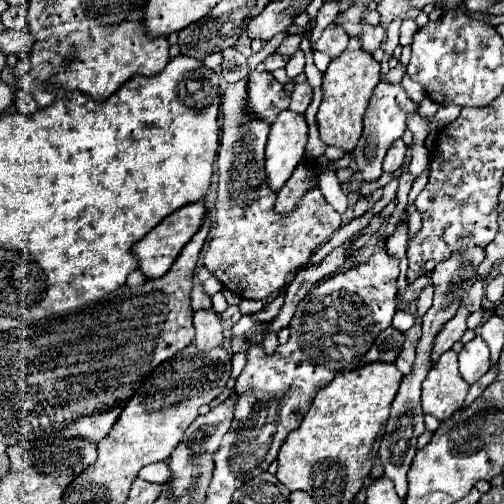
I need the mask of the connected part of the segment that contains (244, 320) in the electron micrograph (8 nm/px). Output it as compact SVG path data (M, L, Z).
M243 315L242 318L234 324L232 328L233 336L241 335L246 333L257 320L252 319L251 316Z

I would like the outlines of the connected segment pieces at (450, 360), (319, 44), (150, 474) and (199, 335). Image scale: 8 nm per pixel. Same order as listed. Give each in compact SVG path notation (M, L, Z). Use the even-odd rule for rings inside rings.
M453 350L443 352L423 382L423 412L439 420L447 420L455 410L461 408L467 390L469 384L457 372L457 354Z
M331 24L323 30L321 38L313 44L313 50L325 52L331 56L331 60L335 60L335 56L339 56L339 52L343 52L343 48L347 48L347 32L343 30L343 26L339 24Z
M155 462L155 464L143 466L139 470L139 478L147 482L155 482L155 484L167 484L171 478L171 472L167 468L167 462Z
M199 310L199 312L195 312L193 326L195 326L195 340L193 340L193 344L199 350L207 352L207 350L223 344L221 320L217 318L217 314L213 310Z

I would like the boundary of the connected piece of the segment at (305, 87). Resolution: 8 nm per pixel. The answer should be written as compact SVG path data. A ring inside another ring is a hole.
M297 84L293 94L291 94L291 104L289 104L289 110L293 112L299 112L303 114L311 102L311 96L313 96L313 90L309 88L309 84Z

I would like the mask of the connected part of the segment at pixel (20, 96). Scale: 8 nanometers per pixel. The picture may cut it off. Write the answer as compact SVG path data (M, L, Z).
M17 90L17 98L15 98L17 110L23 114L33 114L35 110L39 110L37 102L31 98L31 94L27 94L25 90Z

